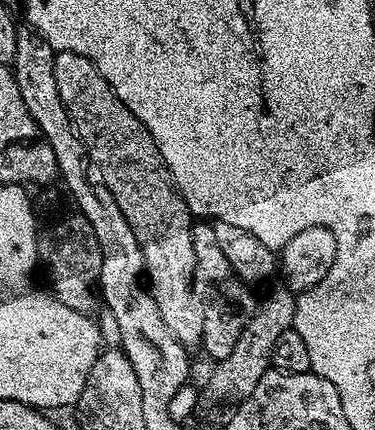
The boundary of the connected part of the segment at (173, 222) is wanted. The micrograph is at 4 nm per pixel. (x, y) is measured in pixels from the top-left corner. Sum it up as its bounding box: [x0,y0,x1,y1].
[54,51,204,349]

